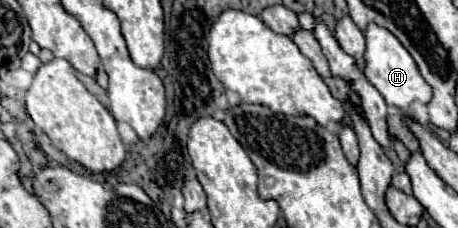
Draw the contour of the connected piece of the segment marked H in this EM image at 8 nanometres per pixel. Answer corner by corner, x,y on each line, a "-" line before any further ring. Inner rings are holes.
370,23
364,35
366,35
366,53
364,53
366,69
364,69
364,77
380,91
386,105
394,105
400,111
406,111
410,107
410,103
414,103
414,101
428,103
432,99
432,87
424,81
424,77
418,71
416,61
404,49
404,45
388,29
384,29
376,23

